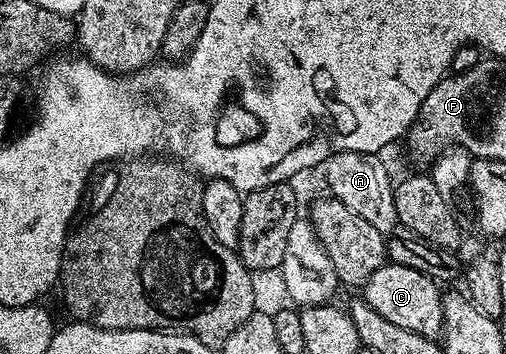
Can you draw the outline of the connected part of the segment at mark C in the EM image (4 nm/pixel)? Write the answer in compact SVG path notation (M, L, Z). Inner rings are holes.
M387 262L372 274L364 285L364 299L380 318L388 318L388 322L393 322L400 326L400 330L415 332L421 336L438 338L442 335L442 297L444 295L439 281L433 280L425 272L412 270L412 266L404 266Z

